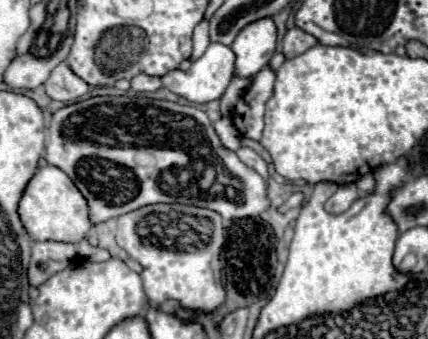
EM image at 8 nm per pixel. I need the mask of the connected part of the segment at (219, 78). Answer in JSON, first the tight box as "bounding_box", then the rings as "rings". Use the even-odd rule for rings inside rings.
{"bounding_box":[162,43,236,103],"rings":[[[210,43],[210,47],[206,49],[206,53],[192,63],[192,67],[188,71],[170,71],[162,77],[162,85],[166,89],[170,89],[172,93],[188,99],[190,103],[208,103],[208,101],[216,101],[222,97],[222,93],[226,91],[226,87],[230,85],[232,77],[234,77],[234,61],[236,55],[232,53],[230,47],[220,45],[220,43]]]}

